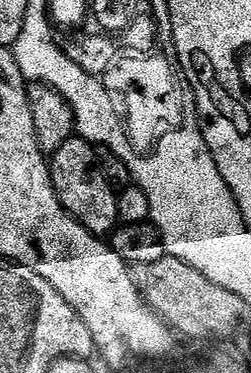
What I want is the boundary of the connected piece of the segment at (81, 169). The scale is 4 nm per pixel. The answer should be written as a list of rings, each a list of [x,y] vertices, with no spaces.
[[[75,134],[70,140],[63,142],[63,146],[59,146],[59,150],[55,150],[51,154],[49,173],[61,205],[90,234],[102,238],[108,237],[119,223],[117,219],[118,193],[101,169],[98,149],[90,144],[84,135]]]

